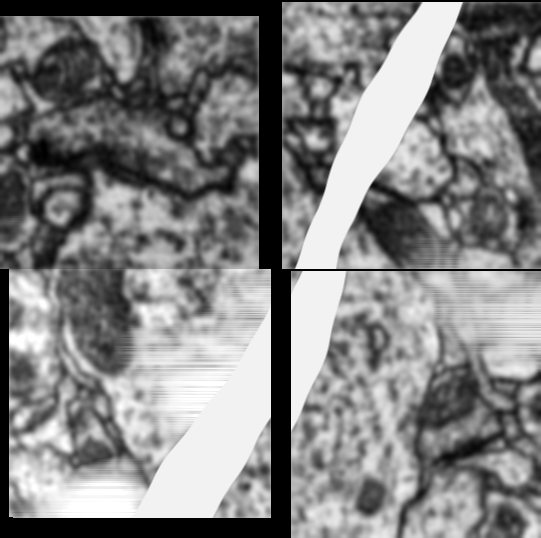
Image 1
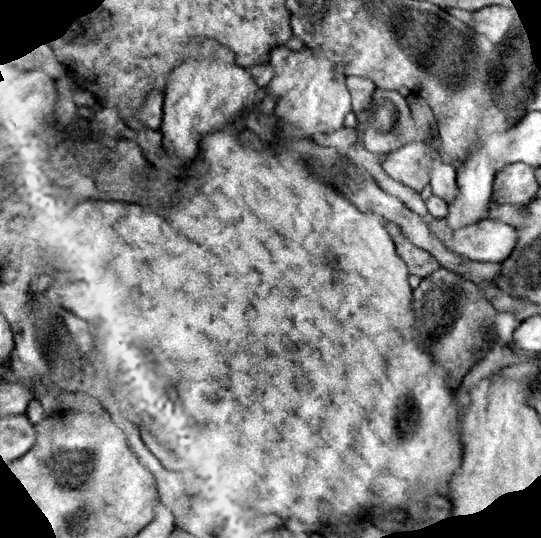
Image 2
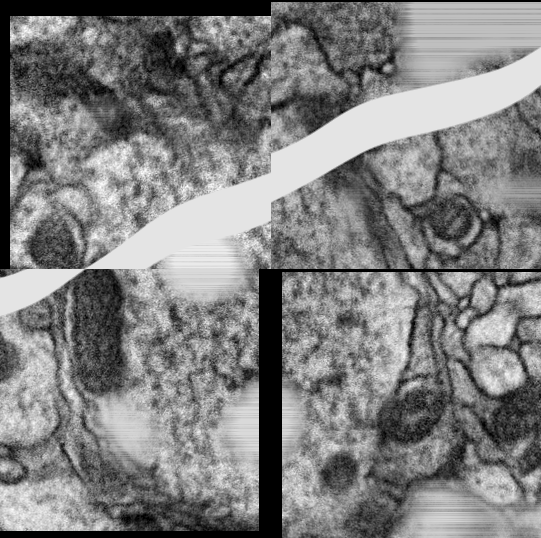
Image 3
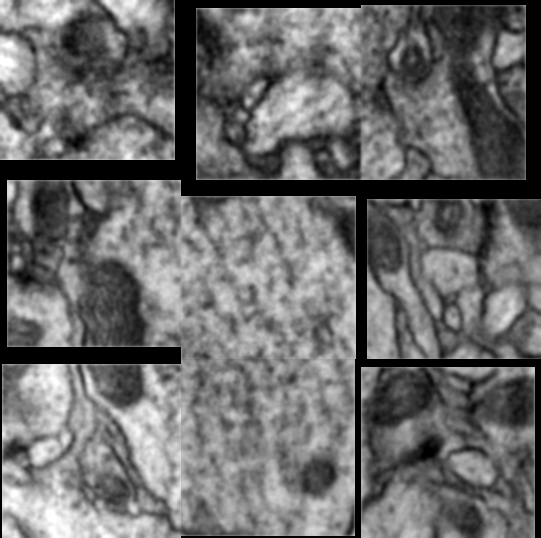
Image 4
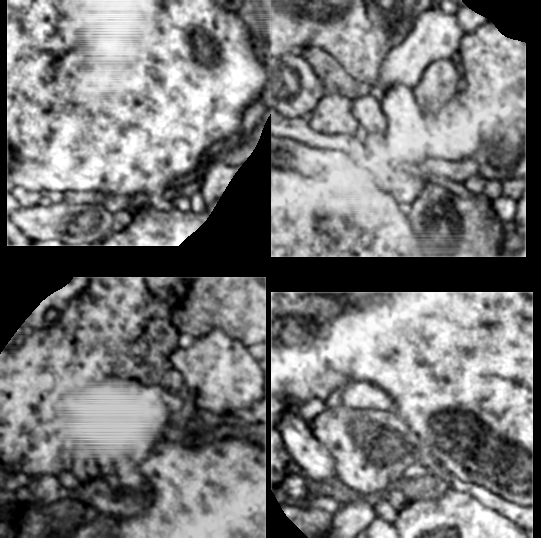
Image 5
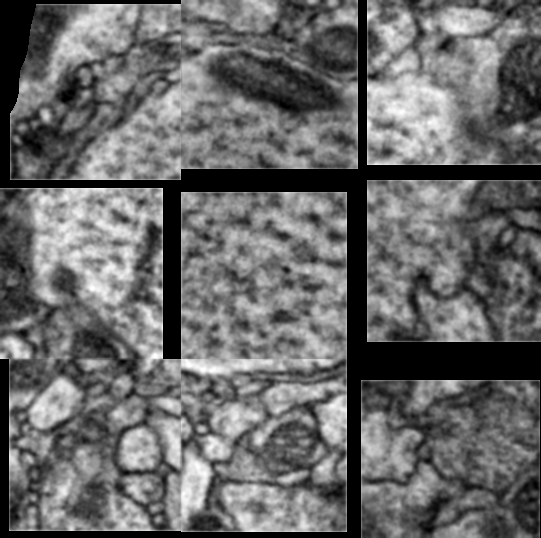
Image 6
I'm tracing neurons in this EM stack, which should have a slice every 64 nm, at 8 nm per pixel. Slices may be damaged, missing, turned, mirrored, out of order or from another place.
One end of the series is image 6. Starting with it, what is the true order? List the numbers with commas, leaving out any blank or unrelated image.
6, 3, 5, 2, 4, 1

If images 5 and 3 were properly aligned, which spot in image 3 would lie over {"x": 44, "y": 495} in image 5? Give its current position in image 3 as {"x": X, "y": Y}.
{"x": 188, "y": 67}

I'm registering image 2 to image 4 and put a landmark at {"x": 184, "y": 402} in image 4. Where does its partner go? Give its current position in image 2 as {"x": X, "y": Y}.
{"x": 256, "y": 418}

